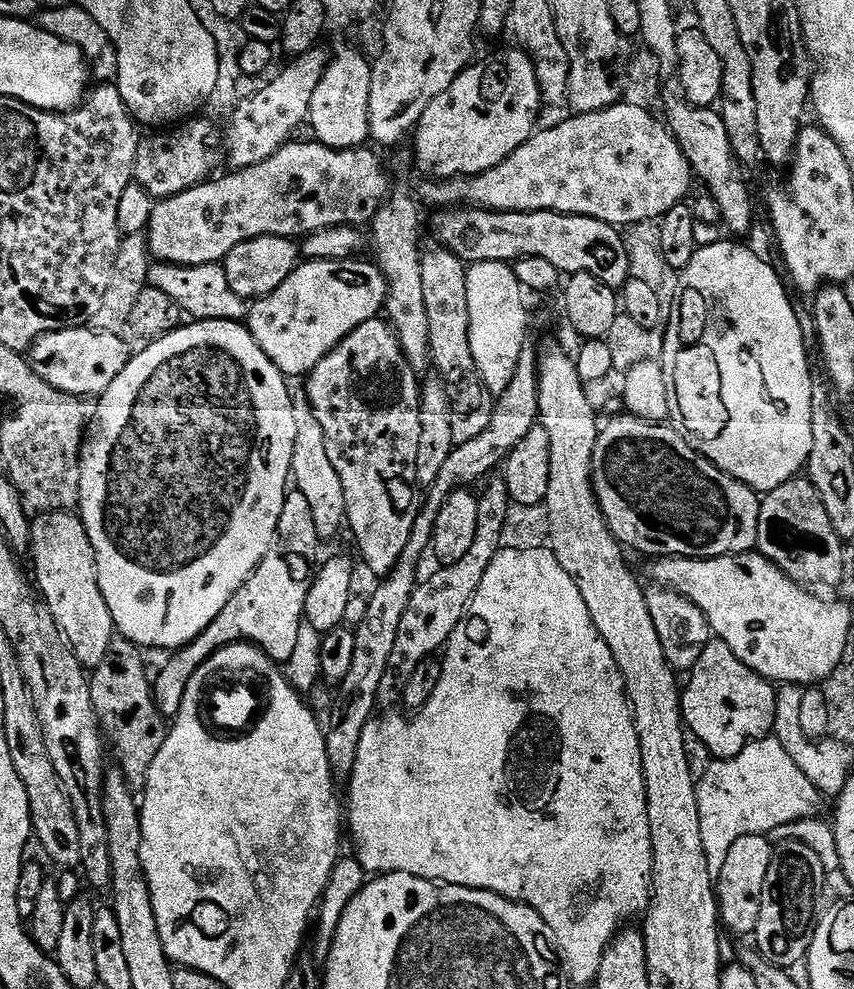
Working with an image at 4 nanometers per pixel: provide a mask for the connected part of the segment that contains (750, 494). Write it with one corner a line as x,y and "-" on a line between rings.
623,414
599,425
592,455
592,491
608,528
625,549
637,548
647,558
687,556
709,560
712,556
740,556
756,548
760,500
757,493
721,472
707,455
695,452
664,422

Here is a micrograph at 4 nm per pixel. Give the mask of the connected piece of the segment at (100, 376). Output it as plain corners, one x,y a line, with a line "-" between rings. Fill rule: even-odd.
92,326
63,328
39,336
28,349
26,359
50,387
72,396
96,398
107,390
118,374
122,374
130,359
128,346
129,341
115,332
102,332

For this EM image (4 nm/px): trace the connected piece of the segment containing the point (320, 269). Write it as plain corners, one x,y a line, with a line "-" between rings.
305,259
278,290
251,305
246,323
252,337
285,377
307,377
342,338
381,315
388,298
388,282
375,263
360,259

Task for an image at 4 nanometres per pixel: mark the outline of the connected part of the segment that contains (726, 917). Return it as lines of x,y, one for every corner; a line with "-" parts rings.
767,835
738,838
738,842
730,846
719,876
715,877
719,923
736,936
751,937
758,926
758,914
762,910
762,886
766,886
766,870
770,870
774,851
773,841
768,840
771,839

